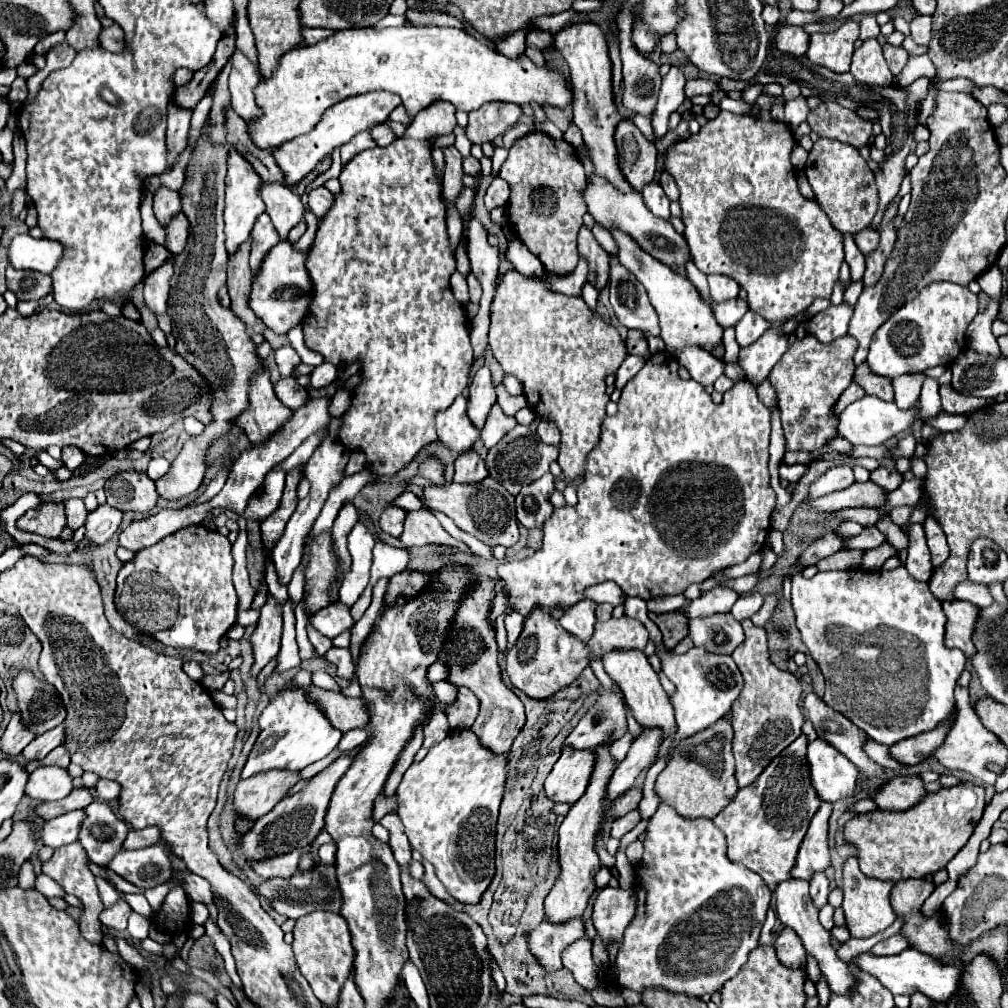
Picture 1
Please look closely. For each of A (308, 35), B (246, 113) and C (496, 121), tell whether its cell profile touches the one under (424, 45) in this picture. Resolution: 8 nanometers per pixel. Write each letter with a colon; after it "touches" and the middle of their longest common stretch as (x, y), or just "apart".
A: touches (318, 42)
B: touches (256, 103)
C: touches (496, 101)

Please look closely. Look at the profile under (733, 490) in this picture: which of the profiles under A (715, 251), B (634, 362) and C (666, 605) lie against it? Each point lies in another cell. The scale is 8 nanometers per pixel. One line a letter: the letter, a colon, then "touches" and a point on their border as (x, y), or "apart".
A: touches (750, 382)
B: touches (634, 375)
C: touches (664, 595)

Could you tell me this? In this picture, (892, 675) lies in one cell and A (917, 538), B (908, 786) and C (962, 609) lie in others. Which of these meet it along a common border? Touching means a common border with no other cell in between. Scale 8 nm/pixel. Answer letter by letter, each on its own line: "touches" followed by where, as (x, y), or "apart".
A: touches (914, 577)
B: apart
C: touches (944, 633)

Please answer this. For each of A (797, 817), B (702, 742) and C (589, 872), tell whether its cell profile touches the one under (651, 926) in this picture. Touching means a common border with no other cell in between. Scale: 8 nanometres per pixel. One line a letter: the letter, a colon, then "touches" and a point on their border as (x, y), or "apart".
A: touches (738, 862)
B: touches (683, 815)
C: apart

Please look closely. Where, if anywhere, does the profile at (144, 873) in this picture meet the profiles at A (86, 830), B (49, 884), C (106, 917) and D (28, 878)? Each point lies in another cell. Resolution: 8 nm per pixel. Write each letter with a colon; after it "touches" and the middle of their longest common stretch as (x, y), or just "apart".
A: touches (114, 856)
B: apart
C: apart
D: apart

